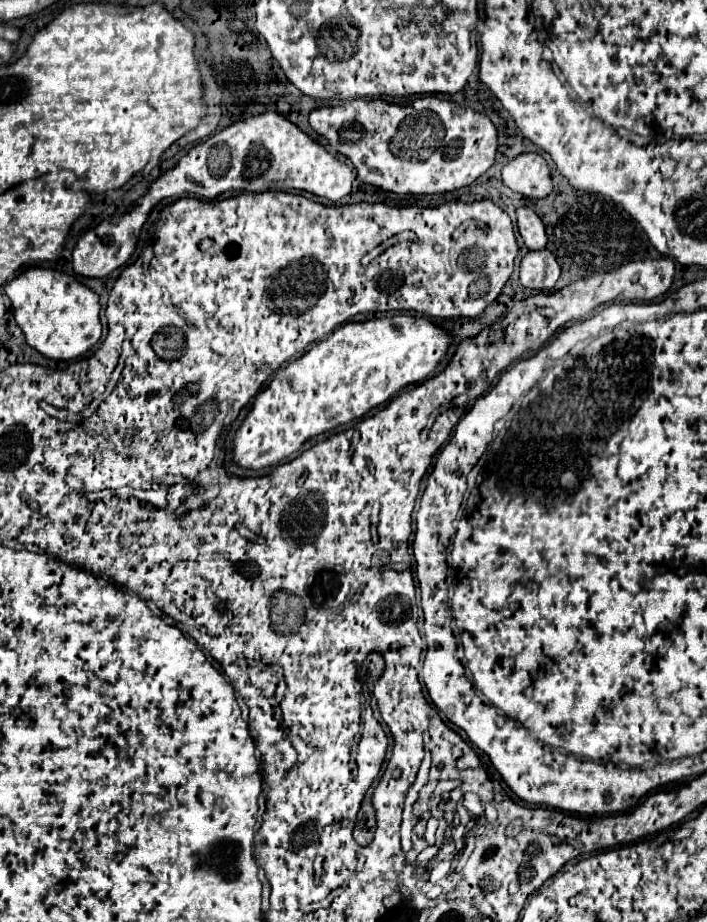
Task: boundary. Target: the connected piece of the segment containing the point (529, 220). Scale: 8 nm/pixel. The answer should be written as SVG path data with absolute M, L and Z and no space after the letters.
M531 207L517 209L517 227L519 227L519 235L523 237L527 249L543 249L547 245L545 225Z

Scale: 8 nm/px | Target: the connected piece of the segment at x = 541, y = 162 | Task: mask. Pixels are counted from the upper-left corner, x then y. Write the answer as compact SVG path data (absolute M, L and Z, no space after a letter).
M523 153L511 159L501 173L501 181L525 195L525 197L547 197L551 191L551 177L545 159L539 153Z

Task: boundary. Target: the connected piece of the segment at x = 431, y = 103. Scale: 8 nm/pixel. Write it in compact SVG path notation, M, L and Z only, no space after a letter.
M437 97L413 99L413 107L401 107L381 99L345 101L333 107L319 107L311 111L309 123L313 131L323 135L337 153L351 159L357 169L357 177L363 183L395 195L441 195L461 187L469 187L495 163L497 153L497 129L487 115L475 113L465 105L443 101Z

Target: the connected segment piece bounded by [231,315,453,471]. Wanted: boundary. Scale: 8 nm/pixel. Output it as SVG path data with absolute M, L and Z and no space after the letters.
M395 315L337 327L327 339L315 343L305 355L279 369L273 381L257 393L249 415L243 419L233 437L233 463L241 469L253 471L279 465L283 459L297 453L309 439L361 419L371 409L393 399L403 387L425 381L445 359L451 343L453 335L449 331L441 329L427 317L417 315Z

